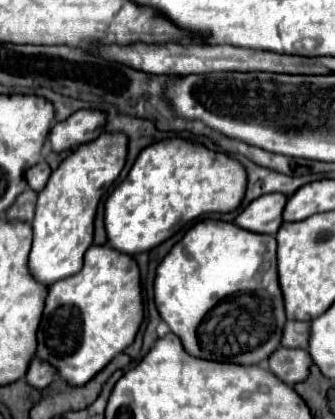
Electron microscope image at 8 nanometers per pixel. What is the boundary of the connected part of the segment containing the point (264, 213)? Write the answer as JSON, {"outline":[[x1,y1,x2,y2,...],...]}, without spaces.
{"outline":[[265,194,251,202,235,220,237,226,259,232,259,234,275,234,283,224,283,208,287,204,285,194]]}

